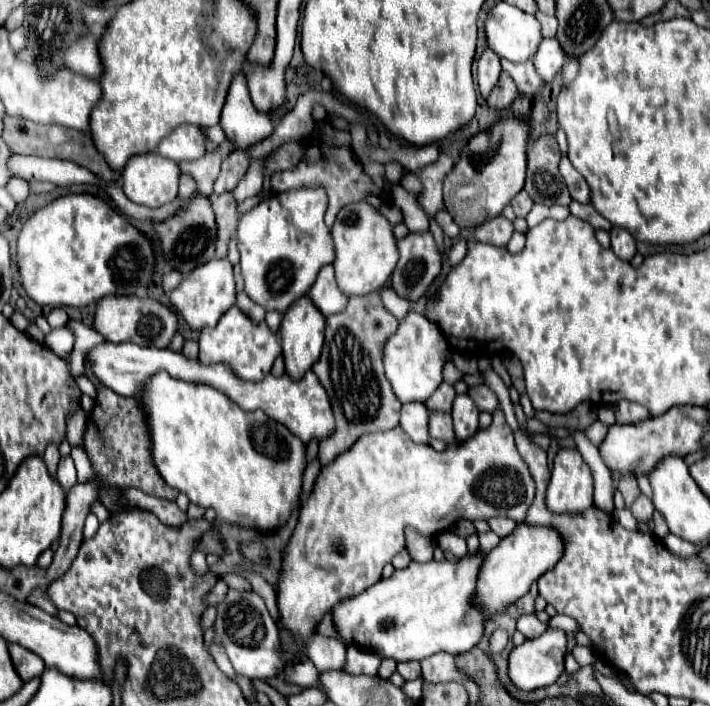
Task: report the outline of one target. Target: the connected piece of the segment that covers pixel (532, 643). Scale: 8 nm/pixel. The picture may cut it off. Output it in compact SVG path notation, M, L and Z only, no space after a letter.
M550 628L538 638L526 640L522 646L516 646L510 654L510 678L522 690L536 690L554 684L564 672L564 656L568 652L568 640L564 630Z

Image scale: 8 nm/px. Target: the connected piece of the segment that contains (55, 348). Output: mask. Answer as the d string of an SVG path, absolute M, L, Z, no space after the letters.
M68 326L56 328L46 336L44 346L50 348L58 358L68 358L74 348L74 332Z

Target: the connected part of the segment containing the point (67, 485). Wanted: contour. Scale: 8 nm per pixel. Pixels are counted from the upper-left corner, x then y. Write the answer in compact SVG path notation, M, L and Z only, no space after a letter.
M70 456L62 458L58 464L58 482L66 492L76 484L76 468L74 468L74 460Z

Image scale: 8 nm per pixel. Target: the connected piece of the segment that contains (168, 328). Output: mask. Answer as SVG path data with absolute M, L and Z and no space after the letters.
M104 296L96 304L92 328L104 336L106 342L134 342L138 346L166 348L176 334L176 316L170 308L150 298L136 296Z

